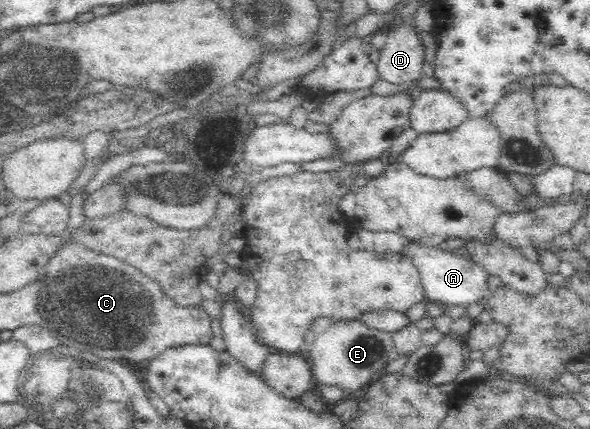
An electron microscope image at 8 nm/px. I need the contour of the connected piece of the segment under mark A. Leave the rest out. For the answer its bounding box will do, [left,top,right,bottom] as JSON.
[401,240,492,306]

